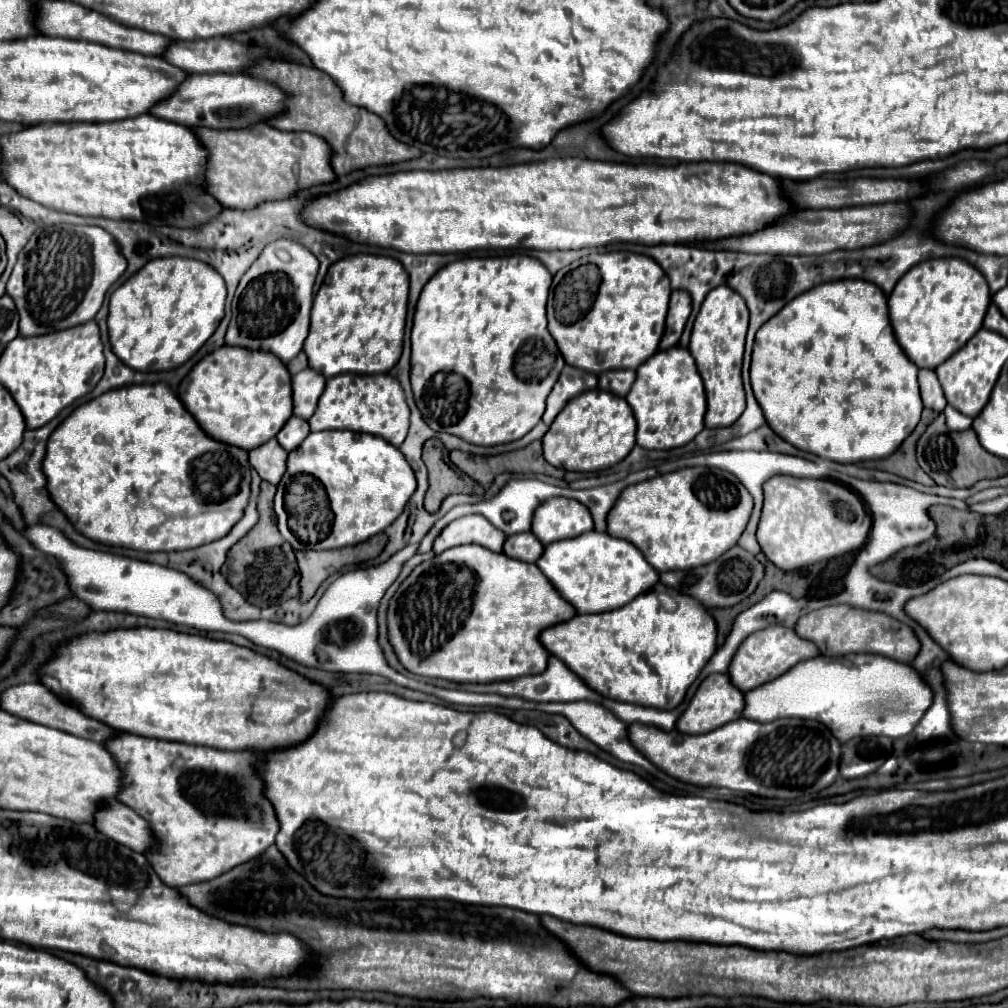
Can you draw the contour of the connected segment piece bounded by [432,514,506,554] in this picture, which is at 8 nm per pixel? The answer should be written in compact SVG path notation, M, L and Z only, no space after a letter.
M472 514L472 516L464 516L464 518L458 518L458 520L450 522L436 536L436 540L432 544L432 550L436 554L440 554L440 552L444 552L452 546L478 544L478 546L484 546L492 552L502 552L504 540L506 540L504 532L494 528L488 520L484 520L484 516Z

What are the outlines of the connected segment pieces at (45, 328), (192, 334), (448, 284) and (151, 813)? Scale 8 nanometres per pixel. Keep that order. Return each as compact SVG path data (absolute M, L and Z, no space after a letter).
M46 226L20 252L6 286L20 314L20 336L40 336L94 320L108 288L124 274L126 260L100 226Z
M156 258L128 278L110 298L108 330L114 354L132 370L174 370L190 360L224 318L224 278L206 262Z
M520 254L518 256L502 256L502 258L464 258L464 260L458 260L458 262L452 262L444 268L440 268L440 272L436 272L436 276L432 276L432 280L428 280L428 284L424 286L424 292L418 298L416 312L414 312L410 384L412 384L414 402L416 402L418 410L422 412L424 422L432 430L458 436L470 444L496 446L496 444L520 440L542 420L542 414L546 408L546 398L548 398L550 390L554 388L562 368L566 366L554 338L550 336L550 332L546 328L546 300L548 300L550 284L552 284L552 274L548 272L548 268L544 268L544 264L540 264L540 260L530 258L530 256L520 256Z
M116 732L102 746L112 754L124 780L118 800L150 824L158 844L144 856L166 886L216 878L274 844L278 820L264 800L250 752L226 752L128 732Z

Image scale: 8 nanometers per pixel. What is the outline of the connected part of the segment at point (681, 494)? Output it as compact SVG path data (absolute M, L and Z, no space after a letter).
M694 466L624 488L608 512L608 534L630 540L656 572L688 570L732 548L750 512L752 496L730 472Z

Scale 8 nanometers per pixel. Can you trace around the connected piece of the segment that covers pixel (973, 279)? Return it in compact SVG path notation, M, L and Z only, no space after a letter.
M960 258L920 262L908 270L888 298L894 336L904 354L918 368L936 368L960 350L980 328L990 306L990 288L984 276Z

